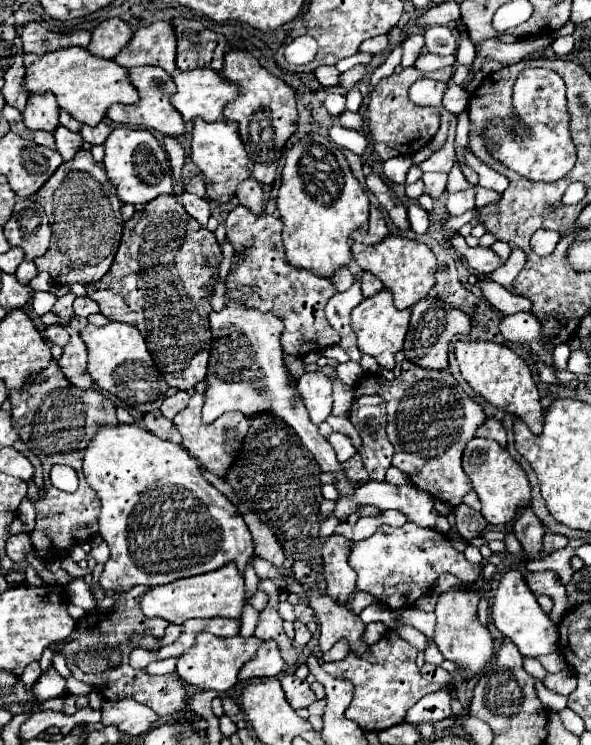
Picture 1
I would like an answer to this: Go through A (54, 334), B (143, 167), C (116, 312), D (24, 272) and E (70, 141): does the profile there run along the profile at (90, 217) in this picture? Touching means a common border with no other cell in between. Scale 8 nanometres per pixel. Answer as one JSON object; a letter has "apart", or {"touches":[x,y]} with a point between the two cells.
{"A":"apart","B":{"touches":[111,182]},"C":{"touches":[114,256]},"D":{"touches":[35,266]},"E":{"touches":[74,155]}}

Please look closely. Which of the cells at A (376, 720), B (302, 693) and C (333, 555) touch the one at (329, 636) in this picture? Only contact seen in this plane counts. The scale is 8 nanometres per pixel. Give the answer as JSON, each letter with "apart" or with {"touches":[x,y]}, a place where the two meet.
{"A":{"touches":[362,655]},"B":"apart","C":{"touches":[336,599]}}

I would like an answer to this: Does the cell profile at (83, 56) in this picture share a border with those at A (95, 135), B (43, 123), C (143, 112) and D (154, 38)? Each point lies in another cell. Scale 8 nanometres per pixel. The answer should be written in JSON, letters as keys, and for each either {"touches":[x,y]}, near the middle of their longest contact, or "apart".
{"A":{"touches":[92,125]},"B":{"touches":[49,92]},"C":{"touches":[127,104]},"D":{"touches":[120,64]}}

